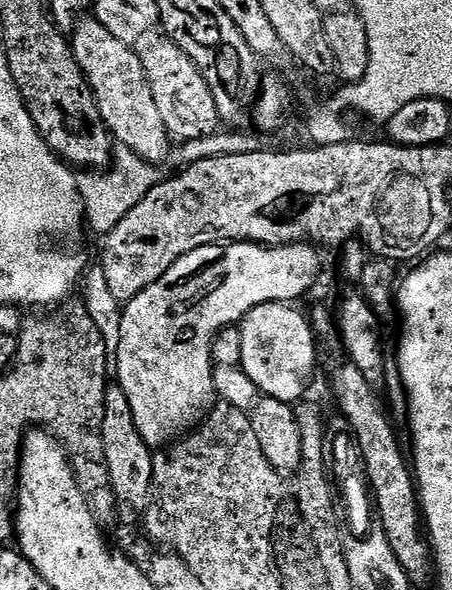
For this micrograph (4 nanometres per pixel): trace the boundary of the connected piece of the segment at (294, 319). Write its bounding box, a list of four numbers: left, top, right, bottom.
[240,303,320,405]

